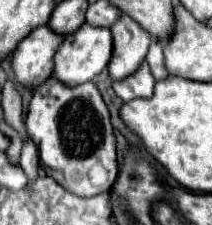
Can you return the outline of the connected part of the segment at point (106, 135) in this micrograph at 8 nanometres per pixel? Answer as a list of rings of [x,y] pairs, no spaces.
[[[48,78],[36,88],[26,116],[26,130],[38,146],[40,168],[76,196],[96,196],[108,192],[118,176],[116,138],[110,112],[92,82],[68,88]]]

